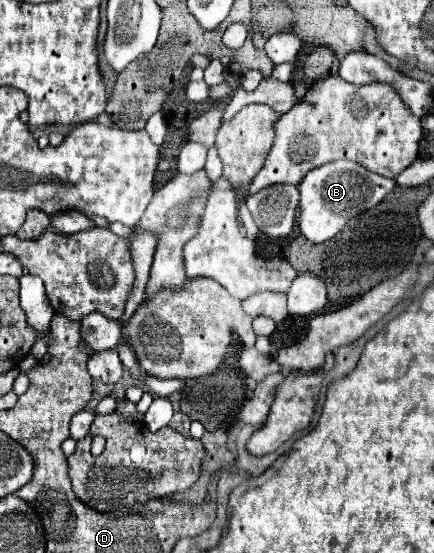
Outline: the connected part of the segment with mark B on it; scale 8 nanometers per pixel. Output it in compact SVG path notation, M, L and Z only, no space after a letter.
M335 160L325 166L311 170L299 182L299 230L309 242L331 240L349 218L357 216L363 210L377 206L391 190L395 190L395 180L383 178L375 172L369 172L361 164L351 160Z

